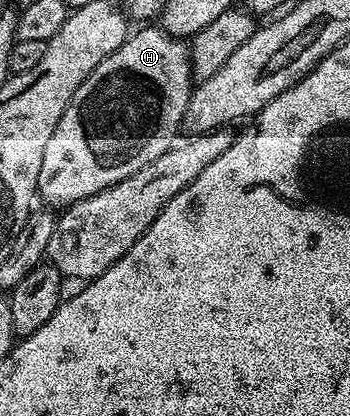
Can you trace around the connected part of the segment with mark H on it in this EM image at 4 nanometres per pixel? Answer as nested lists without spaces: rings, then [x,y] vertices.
[[[146,24],[138,31],[131,33],[127,37],[124,44],[120,44],[120,48],[116,48],[116,52],[112,56],[108,56],[102,61],[96,69],[89,74],[84,80],[84,84],[80,84],[80,88],[76,88],[76,92],[72,96],[72,100],[68,104],[68,108],[64,108],[64,116],[60,116],[60,120],[56,124],[56,132],[52,132],[48,144],[44,147],[44,161],[40,163],[40,180],[38,181],[38,194],[40,195],[47,207],[65,208],[73,206],[75,202],[84,200],[88,196],[92,196],[96,192],[100,192],[104,188],[108,188],[112,184],[116,184],[120,180],[124,180],[128,176],[132,176],[136,172],[140,172],[140,168],[144,168],[148,164],[152,164],[152,160],[160,160],[160,156],[164,156],[164,152],[168,152],[171,146],[175,145],[176,139],[182,130],[182,121],[184,120],[184,112],[190,103],[190,95],[192,93],[192,77],[190,65],[190,49],[183,39],[175,38],[173,34],[159,28],[154,24]]]

